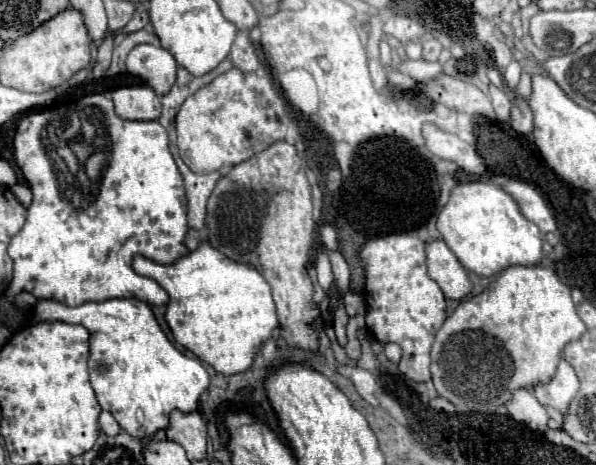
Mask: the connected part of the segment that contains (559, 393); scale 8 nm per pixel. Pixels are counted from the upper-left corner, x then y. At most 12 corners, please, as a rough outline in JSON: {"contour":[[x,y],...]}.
{"contour":[[562,359],[554,379],[536,385],[546,407],[566,415],[578,393],[578,377]]}

